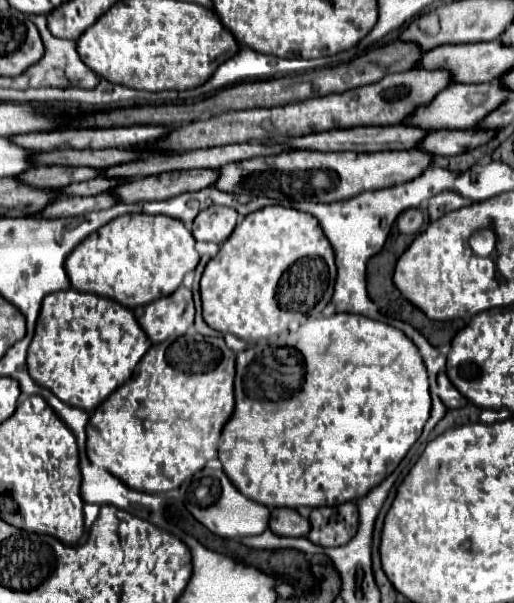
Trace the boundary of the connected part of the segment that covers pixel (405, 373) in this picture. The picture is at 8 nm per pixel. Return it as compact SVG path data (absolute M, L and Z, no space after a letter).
M332 303L321 311L321 317L311 317L303 323L291 321L285 331L259 340L247 341L253 345L247 347L245 351L237 353L235 411L233 411L231 419L225 423L221 439L219 439L219 461L223 465L223 471L231 479L231 483L245 497L249 497L265 507L291 507L291 509L297 509L299 505L323 507L323 505L355 501L355 499L361 499L363 495L367 495L373 487L377 487L377 483L381 483L385 477L389 477L397 469L397 465L407 455L411 445L419 439L423 425L429 419L429 411L431 411L429 377L425 371L425 363L421 359L421 353L417 351L417 345L403 331L399 331L391 325L373 321L363 315L339 313Z

